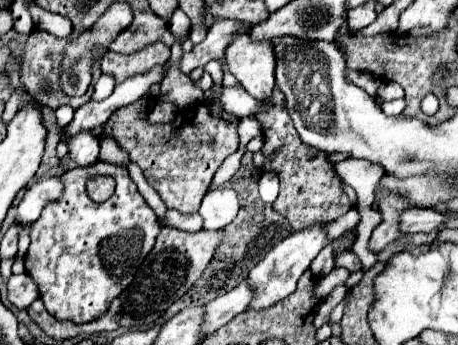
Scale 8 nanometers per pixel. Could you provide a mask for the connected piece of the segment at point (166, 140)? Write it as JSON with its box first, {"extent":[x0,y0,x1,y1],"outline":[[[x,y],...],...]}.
{"extent":[102,84,240,212],"outline":[[[154,84],[138,102],[116,110],[102,126],[102,138],[114,138],[120,148],[130,154],[130,160],[142,168],[146,180],[156,188],[168,208],[176,208],[180,212],[198,212],[198,206],[210,188],[212,176],[222,162],[240,148],[240,118],[226,112],[220,100],[216,100],[214,104],[202,102],[196,108],[182,110],[172,122],[152,124],[142,116],[142,112],[144,106],[154,102],[158,96],[160,84]]]}

